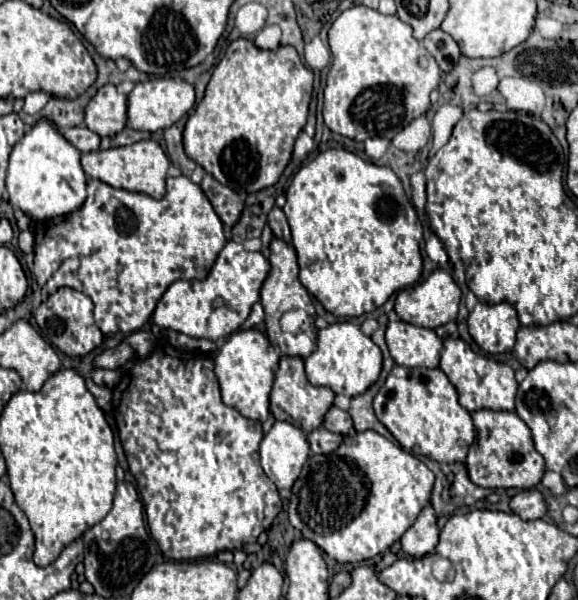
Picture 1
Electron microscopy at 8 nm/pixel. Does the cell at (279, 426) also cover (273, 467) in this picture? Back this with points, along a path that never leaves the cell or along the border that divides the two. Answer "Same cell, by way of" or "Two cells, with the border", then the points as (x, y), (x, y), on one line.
Same cell, by way of (282, 459)

